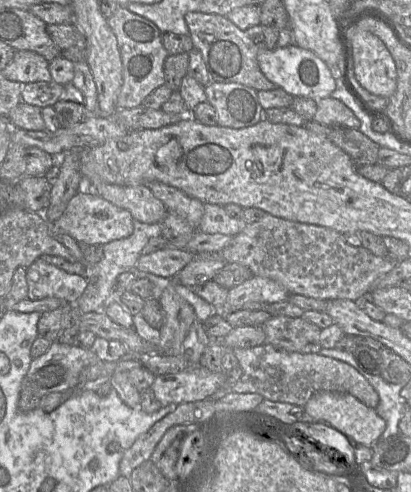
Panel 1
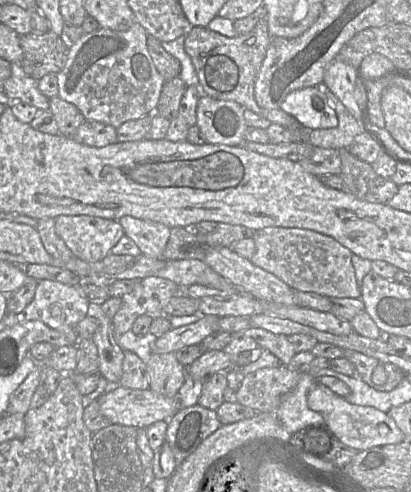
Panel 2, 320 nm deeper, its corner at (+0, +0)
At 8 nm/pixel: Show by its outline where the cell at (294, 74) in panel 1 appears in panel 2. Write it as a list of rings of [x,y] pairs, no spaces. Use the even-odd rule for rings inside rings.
[[[324,85],[289,93],[280,109],[294,117],[306,130],[334,128],[338,125],[336,112],[328,102]]]

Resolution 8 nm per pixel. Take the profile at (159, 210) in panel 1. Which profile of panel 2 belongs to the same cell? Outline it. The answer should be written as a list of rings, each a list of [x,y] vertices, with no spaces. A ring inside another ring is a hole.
[[[123,216],[119,221],[125,235],[136,243],[141,254],[155,259],[161,259],[163,257],[171,234],[169,227],[132,216]]]

